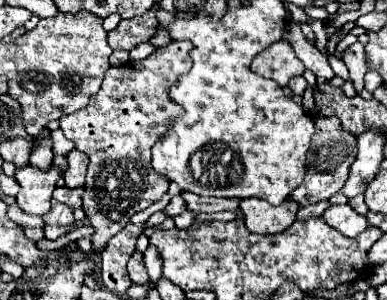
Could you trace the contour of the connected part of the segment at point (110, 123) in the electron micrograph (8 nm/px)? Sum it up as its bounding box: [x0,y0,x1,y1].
[61,42,191,248]

